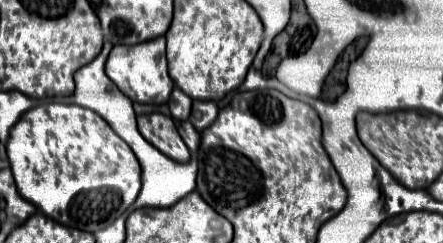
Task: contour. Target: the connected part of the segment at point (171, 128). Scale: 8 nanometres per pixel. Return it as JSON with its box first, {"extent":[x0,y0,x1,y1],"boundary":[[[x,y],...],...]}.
{"extent":[137,113,189,163],"boundary":[[[163,113],[139,115],[137,123],[139,123],[141,135],[153,147],[157,147],[161,153],[165,153],[167,157],[171,157],[171,159],[175,159],[179,163],[189,161],[189,149],[183,143],[175,121],[169,115],[163,115]]]}

